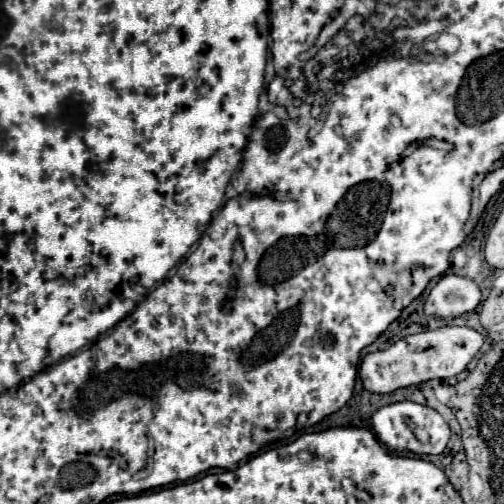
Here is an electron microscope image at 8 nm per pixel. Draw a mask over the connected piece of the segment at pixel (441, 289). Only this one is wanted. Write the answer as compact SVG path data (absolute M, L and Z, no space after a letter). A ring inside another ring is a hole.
M444 275L426 301L426 313L436 319L452 319L474 311L480 299L482 293L474 281Z

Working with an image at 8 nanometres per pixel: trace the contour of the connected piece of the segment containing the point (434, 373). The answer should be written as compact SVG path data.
M438 327L408 335L384 351L368 353L360 363L360 379L364 389L372 393L392 393L402 387L418 385L430 379L448 379L466 369L466 365L480 351L484 337L470 327Z

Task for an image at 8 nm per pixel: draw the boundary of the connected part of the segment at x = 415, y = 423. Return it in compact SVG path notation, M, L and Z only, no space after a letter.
M400 401L400 403L380 407L370 415L370 425L376 437L390 451L410 451L416 455L440 455L450 439L450 427L442 419L442 415L426 405L412 403L412 401Z

